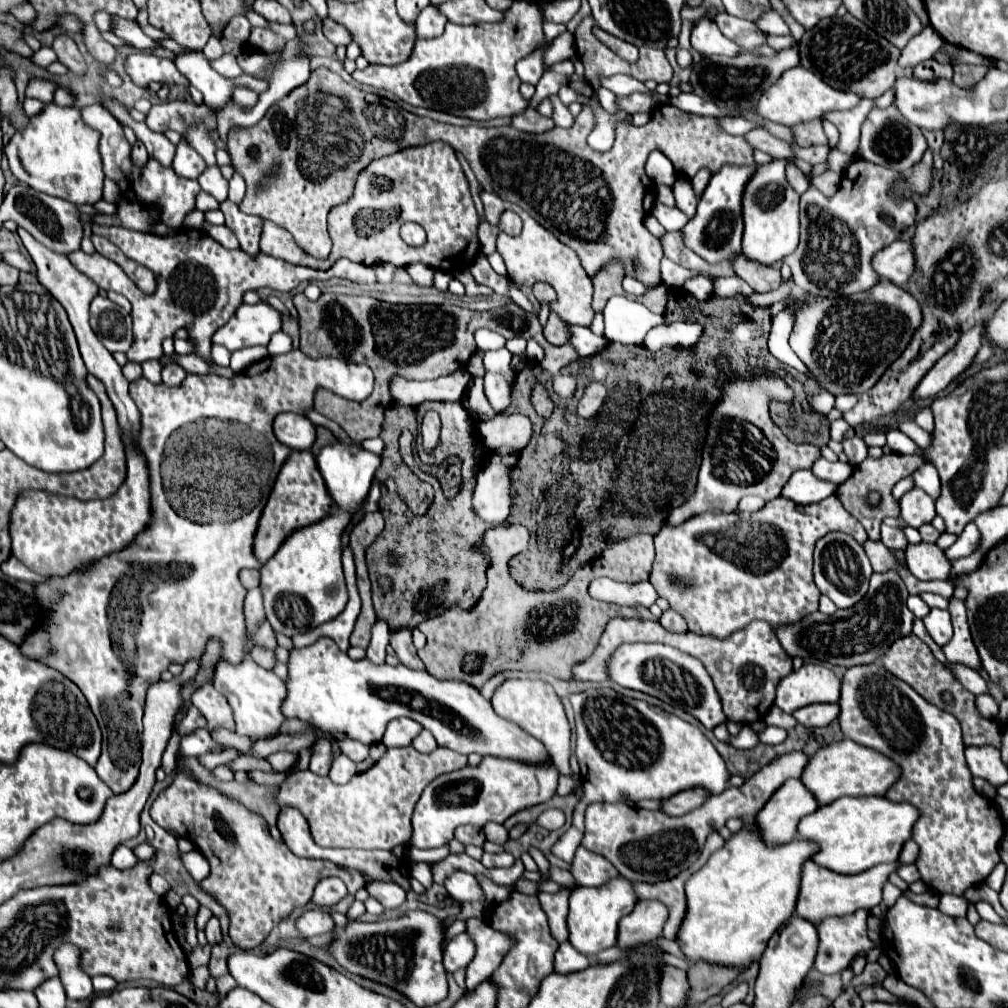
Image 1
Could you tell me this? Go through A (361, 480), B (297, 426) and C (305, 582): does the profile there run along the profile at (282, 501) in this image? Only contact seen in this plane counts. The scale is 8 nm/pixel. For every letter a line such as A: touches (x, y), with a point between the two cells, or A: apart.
A: touches (324, 483)
B: touches (300, 450)
C: touches (292, 531)

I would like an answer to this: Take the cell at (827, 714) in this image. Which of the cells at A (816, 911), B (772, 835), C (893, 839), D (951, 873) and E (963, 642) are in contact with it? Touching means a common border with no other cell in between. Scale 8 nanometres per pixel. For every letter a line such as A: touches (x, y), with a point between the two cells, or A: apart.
A: apart
B: apart
C: apart
D: touches (839, 710)
E: apart

